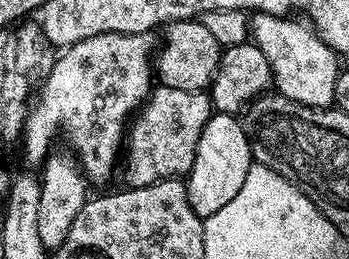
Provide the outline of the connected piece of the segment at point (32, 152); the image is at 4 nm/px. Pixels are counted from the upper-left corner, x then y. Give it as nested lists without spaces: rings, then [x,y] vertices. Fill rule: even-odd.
[[[154,32],[102,33],[66,46],[56,56],[49,75],[42,78],[43,86],[37,89],[39,98],[35,97],[28,108],[21,136],[24,155],[36,163],[46,161],[55,136],[63,132],[75,148],[74,156],[84,178],[91,183],[109,180],[115,164],[121,161],[125,130],[136,110],[151,96],[156,49]]]

